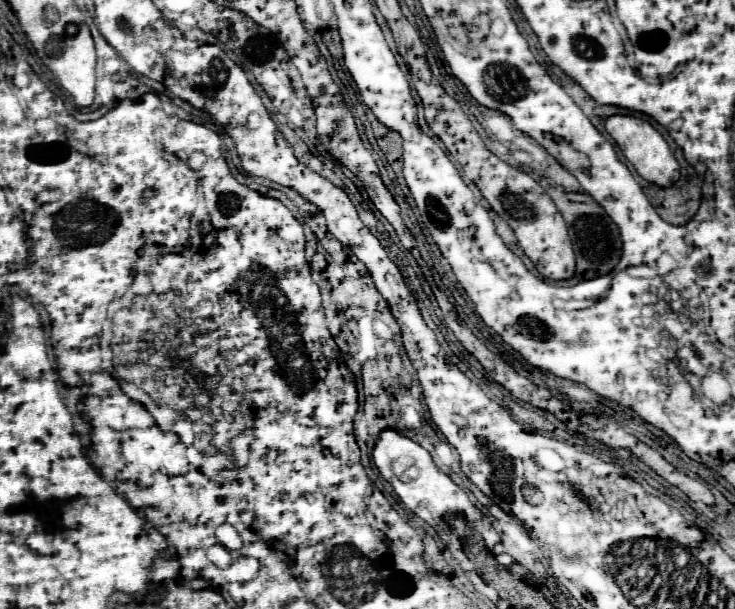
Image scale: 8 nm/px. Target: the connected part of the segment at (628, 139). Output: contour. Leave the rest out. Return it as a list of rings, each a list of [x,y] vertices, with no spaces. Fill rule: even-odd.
[[[610,116],[606,120],[606,132],[614,138],[614,142],[620,146],[622,154],[626,156],[626,160],[636,168],[636,172],[662,188],[670,188],[674,182],[678,182],[680,178],[680,166],[676,162],[676,158],[670,152],[668,142],[664,140],[664,136],[646,120],[642,118],[634,118],[634,116]]]

